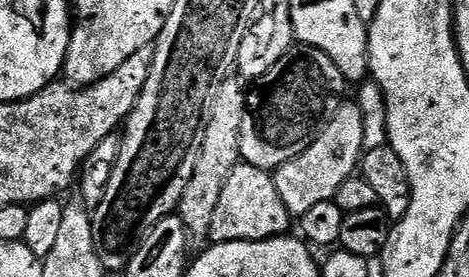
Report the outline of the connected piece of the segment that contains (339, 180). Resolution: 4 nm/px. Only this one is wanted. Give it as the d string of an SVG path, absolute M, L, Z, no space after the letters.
M349 100L342 101L341 107L332 114L325 123L325 127L318 132L317 138L299 156L287 160L278 170L272 171L275 180L275 188L279 188L279 196L283 199L283 204L287 204L287 212L293 215L294 219L300 220L303 212L307 212L314 204L334 201L343 185L343 180L354 177L358 173L361 165L361 155L367 149L365 142L365 114Z

